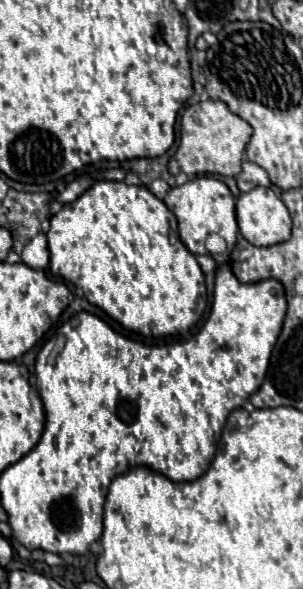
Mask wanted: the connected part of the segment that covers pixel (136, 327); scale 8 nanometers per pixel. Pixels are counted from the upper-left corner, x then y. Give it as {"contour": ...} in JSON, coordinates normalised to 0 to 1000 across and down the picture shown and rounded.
{"contour":[[[314,309],[300,319],[287,319],[248,343],[234,346],[215,346],[188,363],[168,367],[162,374],[162,390],[155,390],[155,411],[162,411],[162,431],[168,431],[168,441],[162,441],[162,458],[175,469],[195,469],[221,479],[241,479],[254,489],[274,492],[281,506],[340,523],[373,543],[386,543],[393,550],[406,550],[419,560],[432,564],[452,564],[452,567],[472,567],[472,570],[564,570],[564,567],[604,567],[617,564],[624,557],[637,557],[657,540],[670,537],[663,530],[663,509],[677,503],[677,469],[644,441],[644,435],[611,421],[611,414],[591,407],[591,394],[584,394],[584,374],[578,367],[558,360],[558,353],[518,336],[505,333],[479,316],[426,316],[413,309]]]}

